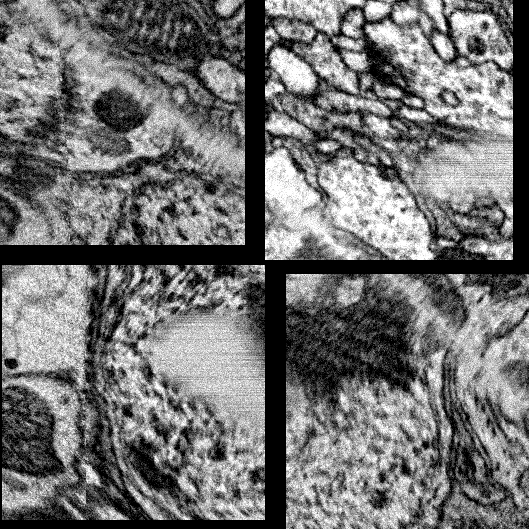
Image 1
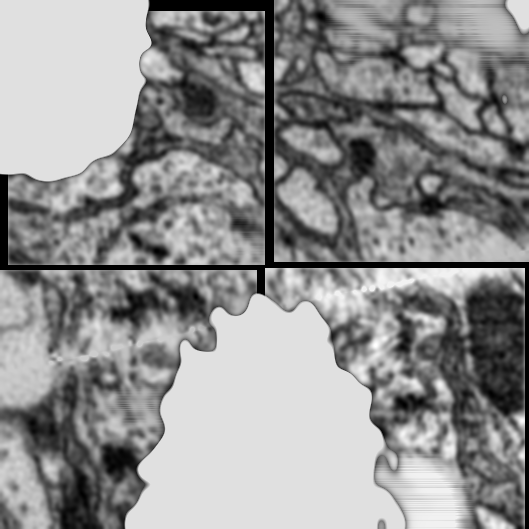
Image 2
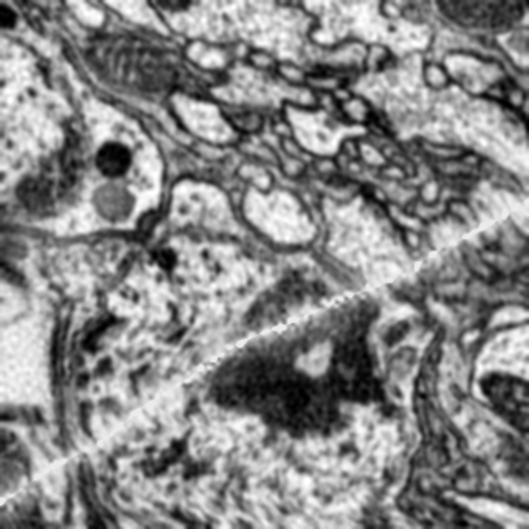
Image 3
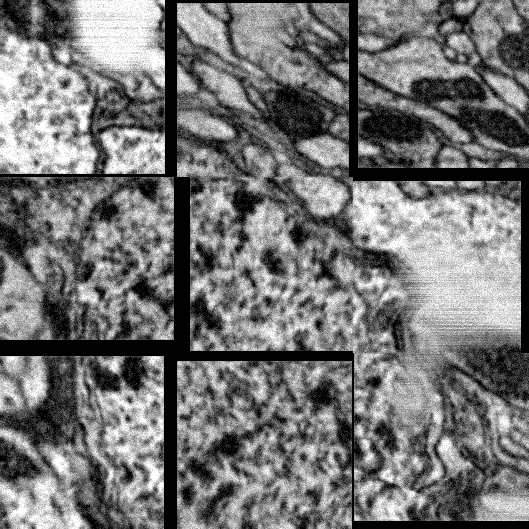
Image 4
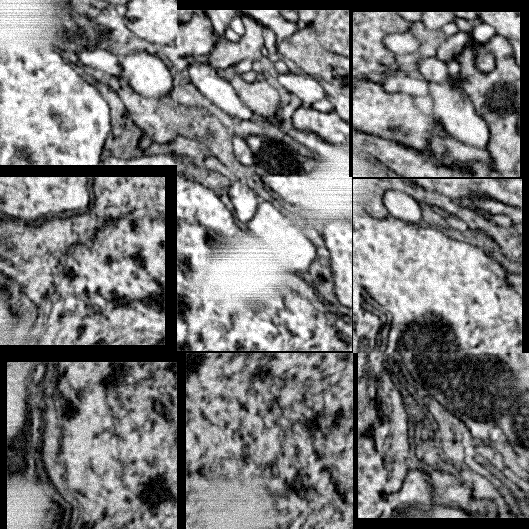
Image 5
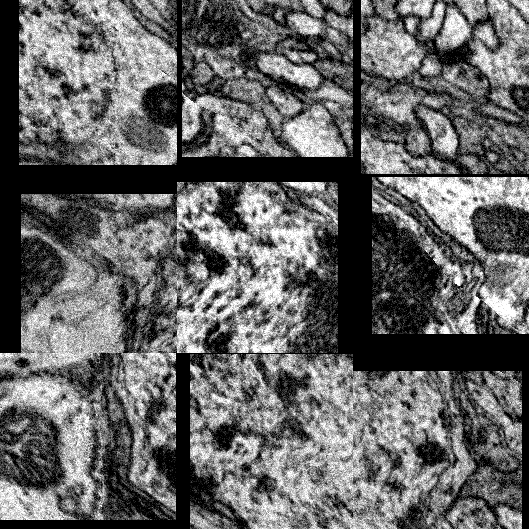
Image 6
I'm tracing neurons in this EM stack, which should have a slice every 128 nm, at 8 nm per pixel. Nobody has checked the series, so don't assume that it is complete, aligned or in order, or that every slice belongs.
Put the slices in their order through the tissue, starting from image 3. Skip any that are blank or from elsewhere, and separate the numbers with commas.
3, 1, 6, 2, 5, 4

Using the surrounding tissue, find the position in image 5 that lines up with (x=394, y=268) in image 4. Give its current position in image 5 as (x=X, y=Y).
(x=369, y=290)

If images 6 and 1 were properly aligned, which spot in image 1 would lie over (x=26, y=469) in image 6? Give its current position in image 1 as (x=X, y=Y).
(x=11, y=447)

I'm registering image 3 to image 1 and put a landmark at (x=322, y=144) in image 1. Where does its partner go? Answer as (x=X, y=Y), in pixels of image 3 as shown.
(x=334, y=181)

